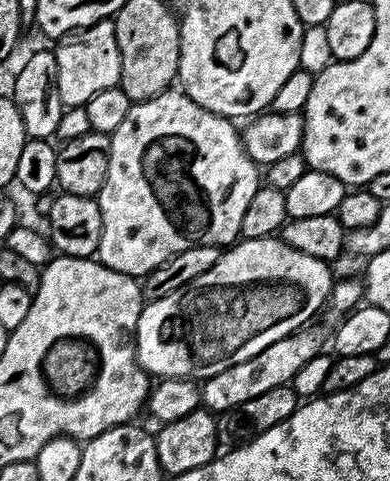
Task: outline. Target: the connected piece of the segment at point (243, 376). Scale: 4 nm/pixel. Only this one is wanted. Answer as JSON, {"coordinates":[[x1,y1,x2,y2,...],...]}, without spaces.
{"coordinates":[[302,327,296,333,271,343,271,347,259,351,259,355,243,363,235,363,235,367,227,367,227,371,219,371,219,375,204,378,201,385,201,405,210,413,220,415,228,409,247,403,247,399,255,399,255,395,263,395,263,391,271,391,271,387,290,384,295,371,299,371,299,367,303,367,307,359,315,359,315,355,322,352,321,333,313,328]]}

